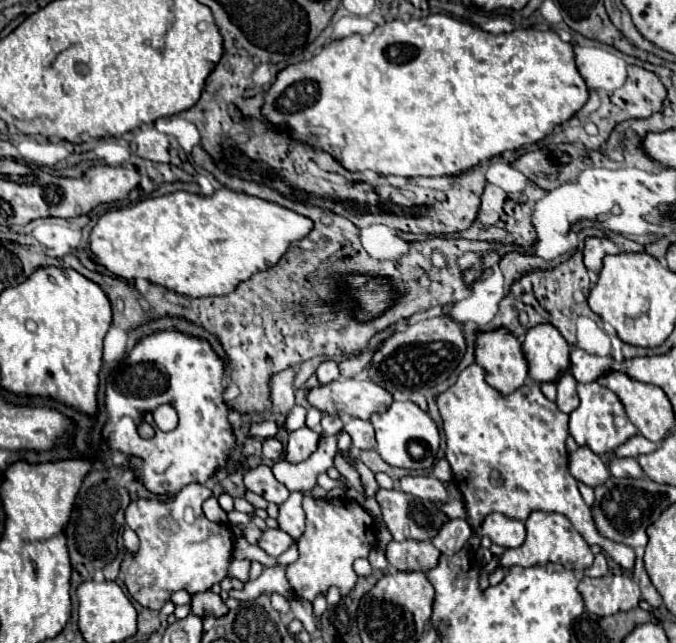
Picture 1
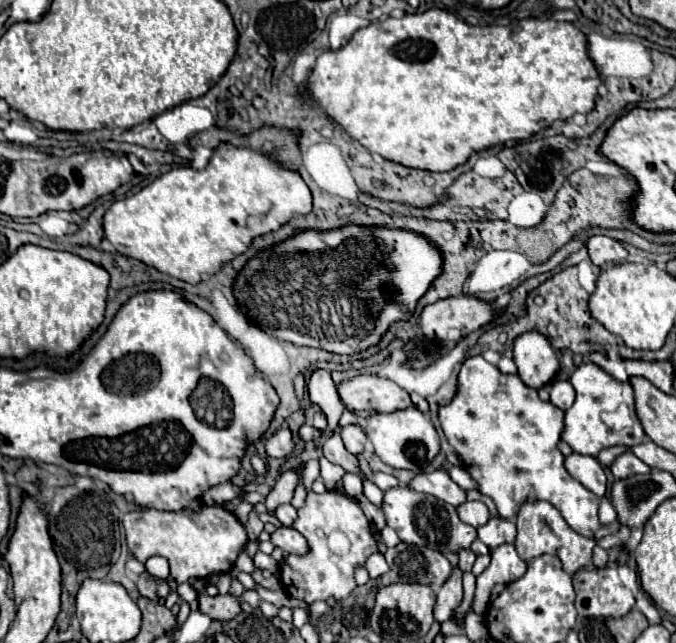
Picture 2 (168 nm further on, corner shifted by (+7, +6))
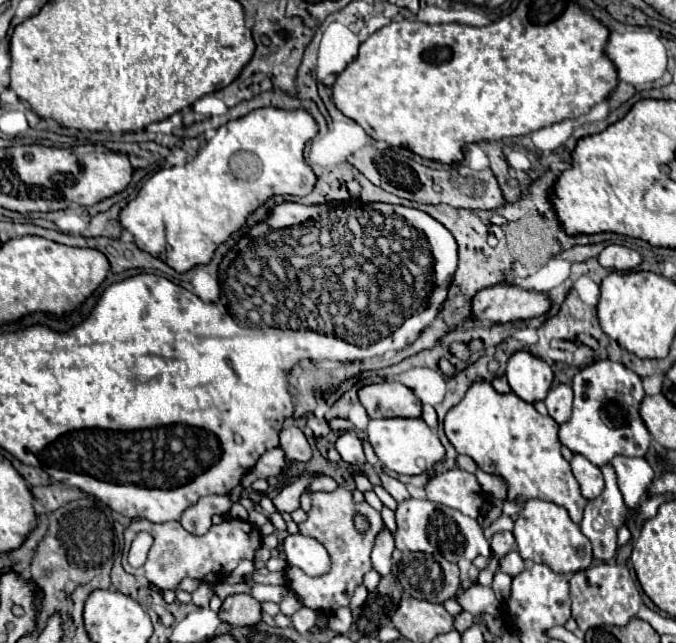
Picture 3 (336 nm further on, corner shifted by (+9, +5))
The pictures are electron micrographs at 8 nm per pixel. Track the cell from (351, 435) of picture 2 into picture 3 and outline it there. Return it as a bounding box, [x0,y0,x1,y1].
[336,431,366,465]

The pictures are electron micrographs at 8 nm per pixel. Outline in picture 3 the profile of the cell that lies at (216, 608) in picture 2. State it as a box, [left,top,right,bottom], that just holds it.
[218,595,260,627]

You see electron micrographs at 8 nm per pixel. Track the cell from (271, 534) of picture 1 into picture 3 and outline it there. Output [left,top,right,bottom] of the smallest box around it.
[282,533,328,575]

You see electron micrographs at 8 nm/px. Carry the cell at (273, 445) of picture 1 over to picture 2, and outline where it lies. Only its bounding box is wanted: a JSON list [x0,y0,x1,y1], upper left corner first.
[266,428,296,458]

